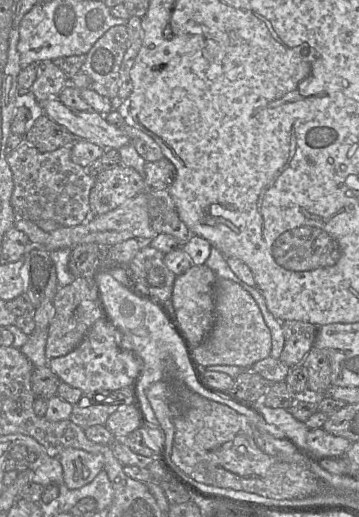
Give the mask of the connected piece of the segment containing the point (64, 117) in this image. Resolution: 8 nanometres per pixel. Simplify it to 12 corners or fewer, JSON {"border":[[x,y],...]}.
{"border":[[59,98],[39,104],[71,132],[103,149],[131,143],[125,132],[94,111],[65,106]]}

